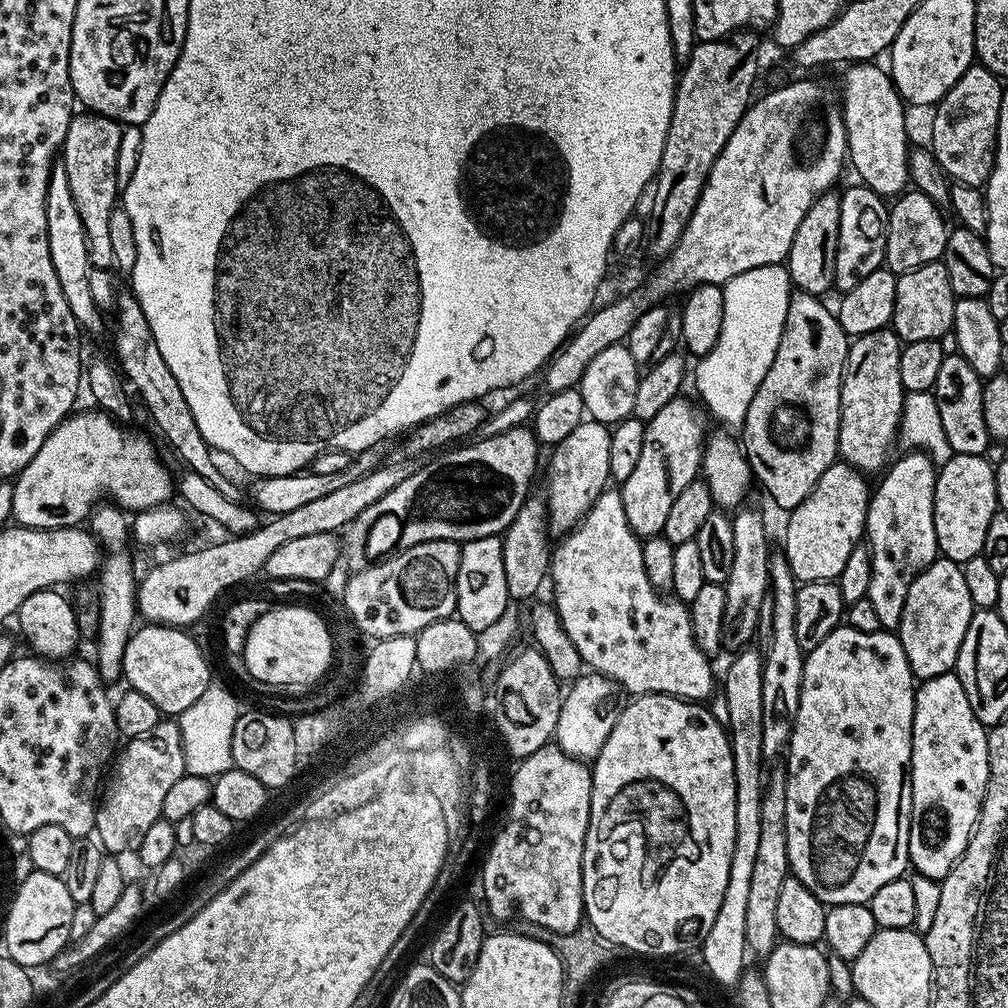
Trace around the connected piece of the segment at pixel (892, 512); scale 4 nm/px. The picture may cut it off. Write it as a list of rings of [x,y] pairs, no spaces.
[[[908,450],[903,455],[901,460],[893,459],[887,465],[886,471],[879,477],[880,485],[877,488],[875,485],[868,501],[866,543],[872,549],[872,573],[866,598],[873,604],[880,627],[884,630],[899,629],[902,610],[906,606],[906,594],[910,594],[914,578],[918,578],[918,574],[925,572],[938,558],[934,530],[934,492],[938,465],[924,451]]]

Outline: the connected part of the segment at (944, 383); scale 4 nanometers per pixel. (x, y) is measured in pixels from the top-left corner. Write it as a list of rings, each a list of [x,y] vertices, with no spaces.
[[[945,355],[942,367],[938,369],[938,378],[934,395],[937,400],[938,413],[946,441],[953,453],[983,456],[988,452],[990,437],[986,430],[986,422],[982,422],[982,378],[966,362],[966,358],[957,355]]]

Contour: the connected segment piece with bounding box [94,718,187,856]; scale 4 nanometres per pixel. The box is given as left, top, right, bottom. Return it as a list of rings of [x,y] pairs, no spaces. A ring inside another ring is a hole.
[[[163,719],[151,735],[128,740],[125,745],[115,757],[96,809],[95,835],[112,856],[139,851],[143,835],[162,818],[163,799],[187,771],[180,725],[173,719]]]

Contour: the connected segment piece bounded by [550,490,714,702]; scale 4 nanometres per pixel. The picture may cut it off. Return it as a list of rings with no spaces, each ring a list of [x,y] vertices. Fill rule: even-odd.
[[[605,490],[601,492],[598,499],[588,507],[588,513],[583,520],[557,544],[560,545],[557,548],[555,545],[550,552],[550,588],[552,584],[552,592],[556,595],[554,607],[557,614],[560,615],[560,621],[570,638],[570,642],[574,642],[574,646],[583,658],[585,665],[591,671],[600,672],[611,680],[615,680],[625,693],[632,692],[628,694],[633,697],[662,694],[663,696],[679,696],[681,700],[693,702],[707,701],[714,692],[714,688],[712,688],[712,668],[708,665],[711,664],[709,657],[704,656],[702,650],[698,650],[698,646],[694,642],[694,630],[690,626],[688,604],[675,598],[665,598],[661,593],[654,590],[654,586],[650,586],[650,578],[646,578],[646,566],[642,566],[642,540],[641,537],[632,533],[626,522],[626,506],[622,506],[619,491]]]

